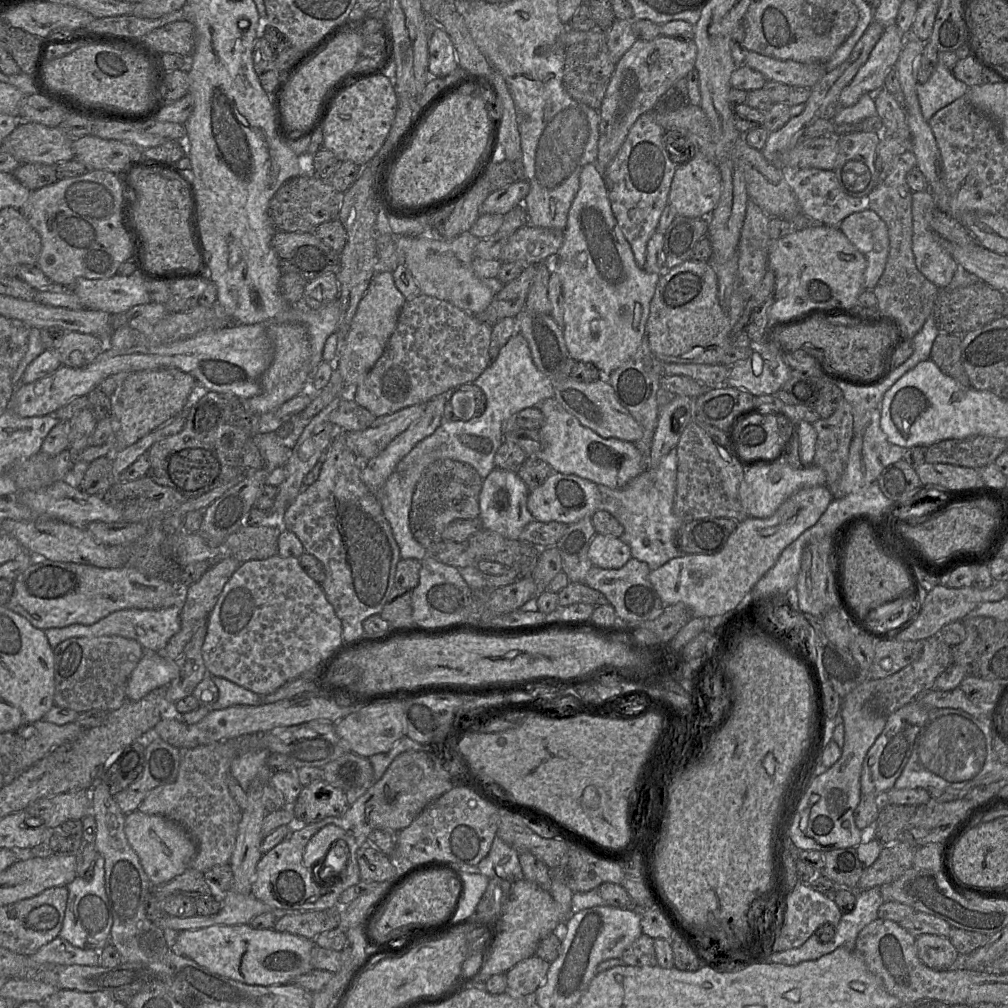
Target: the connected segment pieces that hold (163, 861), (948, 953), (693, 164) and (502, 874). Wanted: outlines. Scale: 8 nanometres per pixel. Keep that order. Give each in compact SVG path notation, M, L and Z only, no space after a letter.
M139 810L127 813L124 831L152 886L164 884L184 873L196 854L192 836L180 824L163 816L147 815Z
M922 934L916 938L919 958L928 967L948 970L960 955L948 937L934 934Z
M700 152L687 162L687 164L677 166L674 174L668 204L675 210L676 216L689 218L706 218L716 208L722 192L722 177L715 163L706 158Z
M495 836L491 849L477 865L480 873L489 879L502 878L509 881L524 879L517 850Z

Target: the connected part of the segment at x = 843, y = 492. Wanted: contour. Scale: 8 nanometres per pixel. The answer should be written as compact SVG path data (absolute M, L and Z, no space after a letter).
M876 408L868 411L857 427L854 427L853 423L853 438L849 447L848 460L844 473L837 483L834 499L843 498L877 481L885 468L903 459L906 448L894 445L888 441L887 436L881 429L880 418L880 409Z

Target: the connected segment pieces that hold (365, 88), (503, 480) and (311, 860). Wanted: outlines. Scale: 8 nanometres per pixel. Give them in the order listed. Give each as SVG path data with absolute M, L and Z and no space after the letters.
M377 74L343 91L335 100L323 125L325 148L341 161L366 166L382 148L398 109L398 97L391 79Z
M495 467L483 479L479 494L479 518L482 527L499 533L508 539L519 539L523 528L535 520L527 507L528 493L529 488L516 472Z
M329 824L320 829L308 841L304 853L302 863L303 866L312 869L313 874L323 874L329 866L325 867L325 862L316 865L316 862L324 857L331 849L332 845L339 839L345 841L346 831L336 825Z

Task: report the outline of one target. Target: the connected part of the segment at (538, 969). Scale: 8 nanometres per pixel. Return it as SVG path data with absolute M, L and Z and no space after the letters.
M533 955L518 962L508 972L507 991L522 997L532 997L546 978L550 963Z

